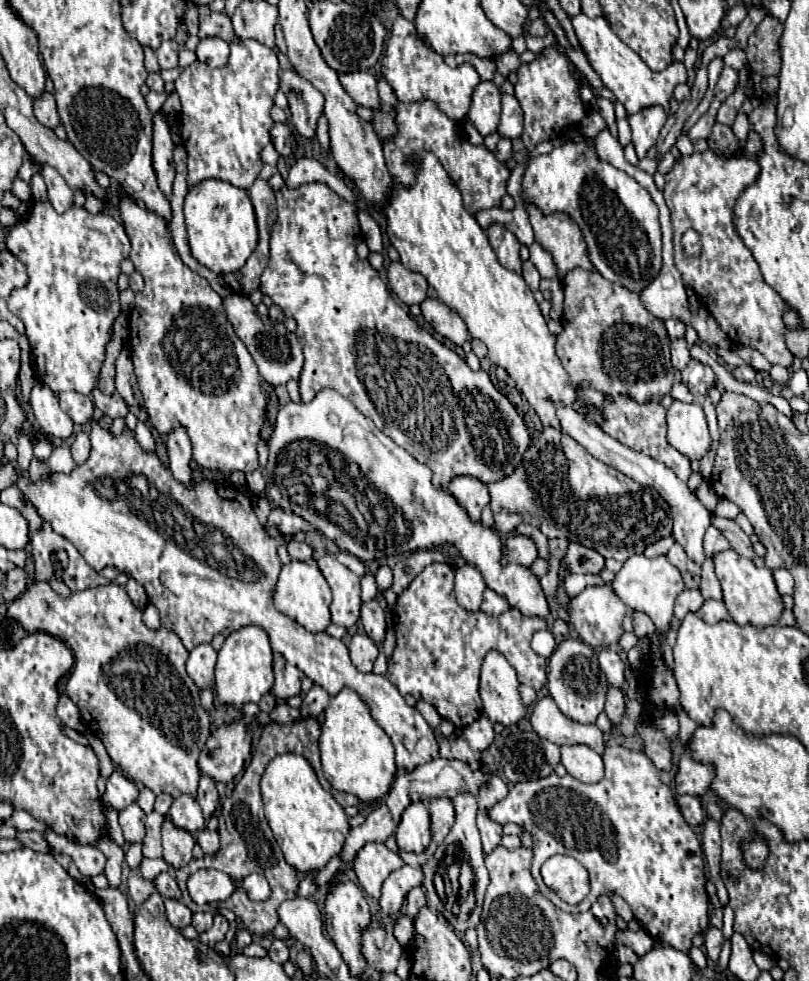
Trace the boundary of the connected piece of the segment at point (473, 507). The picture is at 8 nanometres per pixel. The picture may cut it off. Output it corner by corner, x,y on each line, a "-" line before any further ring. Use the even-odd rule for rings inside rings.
461,475
455,477
449,483
449,491
455,495
455,499
467,509
469,517
473,521
479,521
481,511
485,505
489,505
489,491
487,485
475,477
469,475

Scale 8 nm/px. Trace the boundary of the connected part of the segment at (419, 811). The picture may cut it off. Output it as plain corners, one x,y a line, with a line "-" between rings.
411,803
397,825
397,845
403,851
421,855
431,845
431,815
425,803

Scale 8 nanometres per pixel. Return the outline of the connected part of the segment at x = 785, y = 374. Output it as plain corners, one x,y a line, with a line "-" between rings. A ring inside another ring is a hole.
773,365
771,371
769,371
769,375
771,375
771,379
773,379
775,383
779,383
781,387
789,381
789,371
787,371
785,367
781,367
781,365

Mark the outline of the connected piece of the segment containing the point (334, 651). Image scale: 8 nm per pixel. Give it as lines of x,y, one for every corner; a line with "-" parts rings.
93,421
91,427
93,429
89,435
93,449
83,465
79,465
69,475
53,473
51,481
41,479
37,483
31,483
23,475
19,475
17,487
37,507
39,515
51,523
53,531
69,539
95,571
101,571
103,567
111,565
127,573
129,577
135,577
145,587
149,603
159,609
163,627
175,631
189,651
201,643
211,643
211,639
225,627
233,631
245,625
263,627
271,637
271,647
279,651
287,659
287,663
299,667
315,685
323,687
331,697
337,695
343,687
349,687
359,693
359,697
367,703
375,723
389,735
395,747
397,767
413,771
413,767
419,767
429,759
439,757
433,729
415,707
409,707
405,703
405,699
401,697
397,687
389,683
389,679
385,679
383,675
357,671
349,659
349,651
343,641
327,633
313,635
305,631
305,627
301,627
297,621
275,609
273,593
283,563
277,555
277,539
269,537
267,531
259,525
259,519
249,499
231,499
231,493
225,487
215,485
195,465
191,465
191,471
195,471
193,477
197,477
197,483
193,487
187,487
173,477
171,469
165,467
153,451
149,453
141,449
131,429
125,429
121,435
113,435
107,429
101,429
97,421

